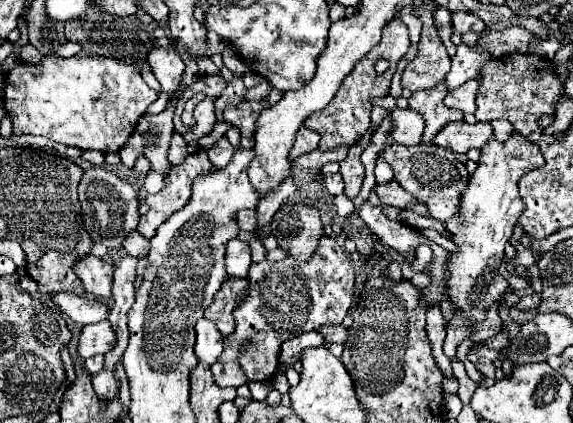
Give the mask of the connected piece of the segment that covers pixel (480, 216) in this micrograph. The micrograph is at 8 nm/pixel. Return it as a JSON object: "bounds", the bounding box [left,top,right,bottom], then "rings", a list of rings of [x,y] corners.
{"bounds":[445,130,545,330],"rings":[[[515,130],[505,142],[497,142],[495,138],[489,140],[481,148],[479,166],[473,172],[469,186],[461,194],[461,212],[445,222],[447,230],[453,234],[453,242],[459,246],[459,252],[453,252],[449,258],[449,300],[457,304],[457,312],[463,312],[469,330],[473,330],[473,324],[479,324],[485,318],[487,308],[499,300],[509,286],[509,282],[499,274],[499,264],[503,260],[503,248],[525,210],[517,182],[523,174],[541,168],[543,164],[545,158],[539,146]]]}

